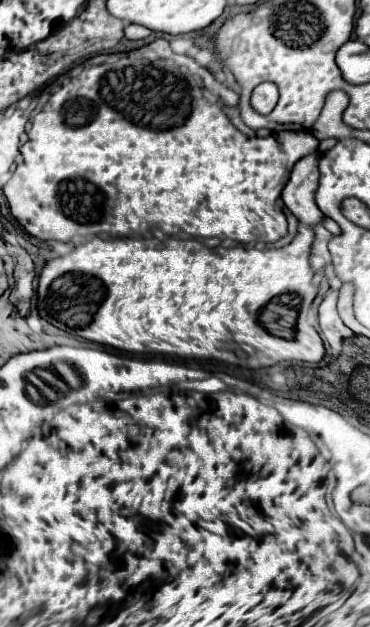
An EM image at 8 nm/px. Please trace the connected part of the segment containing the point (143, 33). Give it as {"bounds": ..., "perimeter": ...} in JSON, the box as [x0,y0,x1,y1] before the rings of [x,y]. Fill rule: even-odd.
{"bounds":[123,25,151,39],"perimeter":[[[127,25],[123,31],[125,31],[127,39],[145,39],[151,33],[151,31],[147,31],[147,27],[139,27],[139,25]]]}

